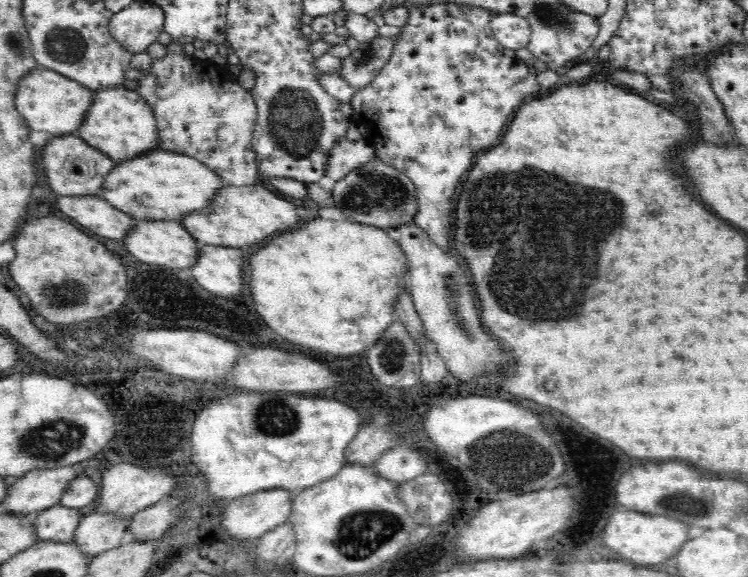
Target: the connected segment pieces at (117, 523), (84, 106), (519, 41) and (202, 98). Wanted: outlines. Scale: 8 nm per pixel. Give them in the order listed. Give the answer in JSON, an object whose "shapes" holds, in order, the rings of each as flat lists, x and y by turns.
{"shapes":[[[95,511,89,515,83,514,74,530,72,543,86,559,91,560,123,544,126,540,126,526,128,520,120,520,118,517,108,517]],[[41,65,22,80,20,92,16,98,18,110,28,120,32,130,48,130,56,137,74,135,76,131,79,131,95,103,96,91,85,88,77,80,69,79]],[[512,13,494,15,490,26,495,39,510,50,526,48,531,41,531,25,521,16]],[[179,42,167,45,171,53,166,58,154,60,151,72,138,81,138,92,156,111,162,149,202,160,210,168,215,168,223,176,224,182,232,186,254,186,261,183,263,177,260,176,257,155,251,143,252,126,256,119,256,105,251,92,239,86,224,63,202,56,186,57,181,45]]]}

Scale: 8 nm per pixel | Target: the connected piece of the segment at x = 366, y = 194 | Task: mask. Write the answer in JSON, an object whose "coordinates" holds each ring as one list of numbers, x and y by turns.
{"coordinates":[[374,161,349,172,348,176,337,181,330,195,334,206,340,208,346,221,385,231,416,226,416,215,421,207,416,185,403,172,382,161]]}

